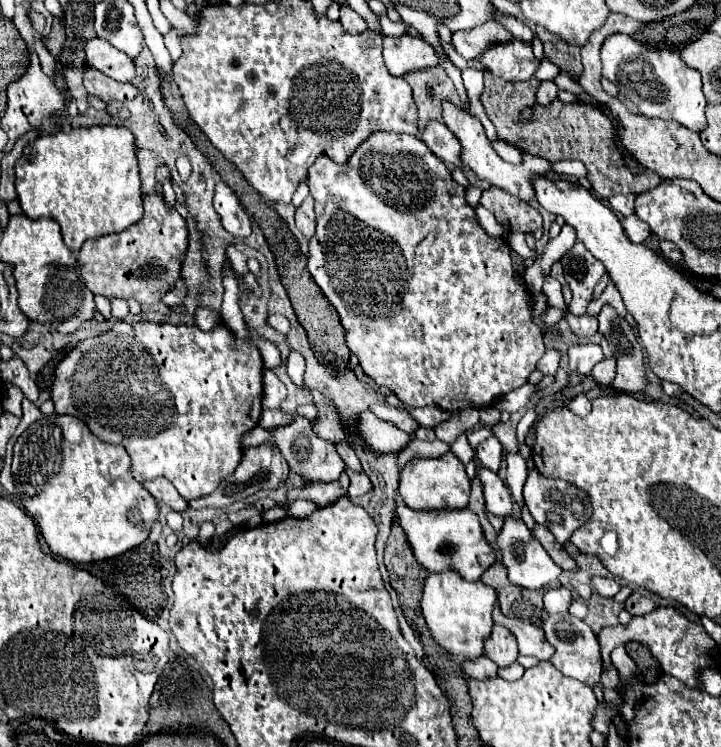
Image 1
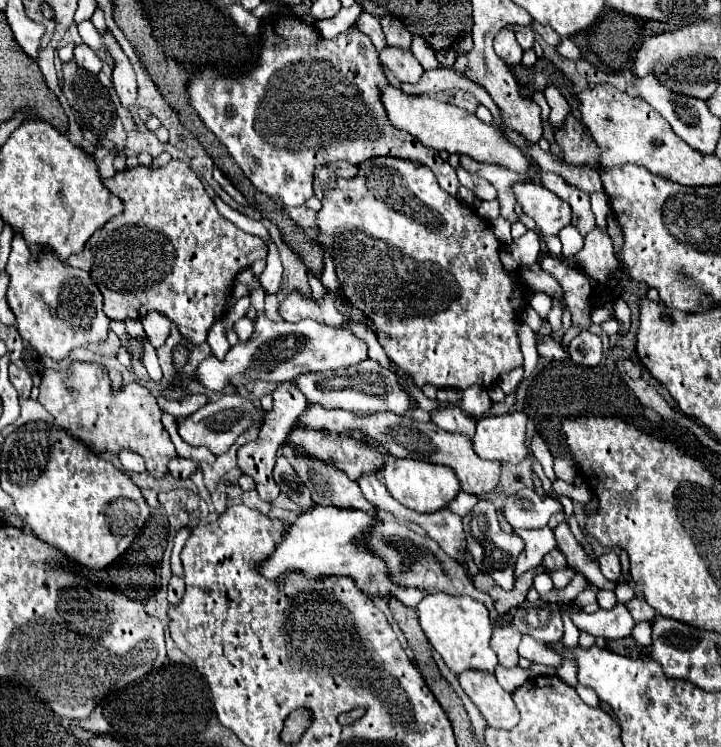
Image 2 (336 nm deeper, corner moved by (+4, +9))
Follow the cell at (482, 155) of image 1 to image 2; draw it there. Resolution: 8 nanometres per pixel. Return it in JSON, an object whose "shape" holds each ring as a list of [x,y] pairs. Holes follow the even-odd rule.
{"shape":[[[517,183],[513,193],[523,213],[539,225],[543,235],[559,235],[571,223],[571,207],[539,183]]]}

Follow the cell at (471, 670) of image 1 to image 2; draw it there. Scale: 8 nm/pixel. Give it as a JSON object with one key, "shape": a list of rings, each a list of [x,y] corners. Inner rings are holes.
{"shape":[[[463,671],[459,683],[475,707],[481,711],[489,727],[511,729],[519,723],[519,711],[509,693],[497,683],[495,675],[483,671]]]}

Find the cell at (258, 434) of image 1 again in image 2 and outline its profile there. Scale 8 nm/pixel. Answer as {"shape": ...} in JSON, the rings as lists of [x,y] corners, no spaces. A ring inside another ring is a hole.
{"shape":[[[281,447],[281,455],[287,457],[287,461],[293,465],[301,481],[311,491],[317,505],[335,505],[341,509],[361,509],[369,515],[377,515],[377,507],[369,503],[359,485],[353,483],[345,473],[339,469],[313,459],[313,457],[297,457],[295,449]]]}

